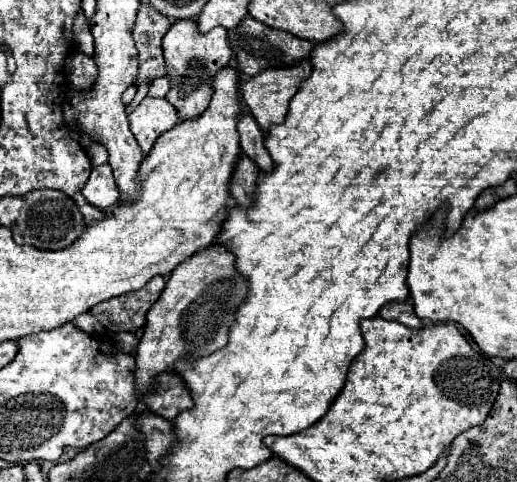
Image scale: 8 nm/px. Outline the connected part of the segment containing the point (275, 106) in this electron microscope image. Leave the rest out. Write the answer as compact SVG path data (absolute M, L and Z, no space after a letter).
M301 61L295 67L287 67L287 69L267 69L259 75L255 75L249 81L241 81L241 97L245 101L245 105L249 107L249 113L255 117L255 121L259 123L261 131L267 133L271 125L281 125L287 117L289 111L289 101L291 97L299 91L301 83L311 75L311 63L309 61Z

